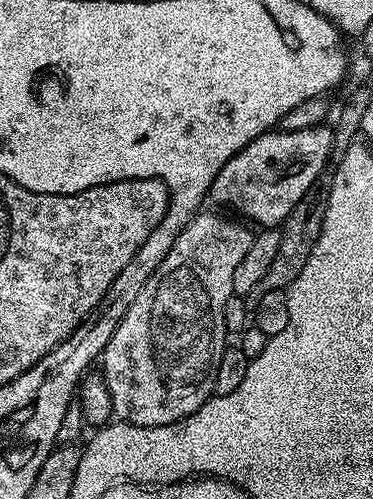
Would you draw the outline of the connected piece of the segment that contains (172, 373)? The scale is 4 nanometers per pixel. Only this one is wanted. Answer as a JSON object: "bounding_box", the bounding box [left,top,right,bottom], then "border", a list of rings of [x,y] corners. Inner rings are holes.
{"bounding_box":[101,213,255,427],"border":[[[206,213],[196,215],[181,237],[177,237],[165,261],[157,265],[157,273],[145,281],[145,289],[141,289],[129,313],[125,313],[121,325],[117,325],[117,333],[113,333],[101,356],[101,376],[108,385],[116,420],[138,427],[169,425],[179,419],[188,419],[215,395],[217,369],[229,343],[229,332],[223,320],[225,301],[233,294],[233,273],[255,240],[250,231],[252,228],[246,222],[231,219]]]}

